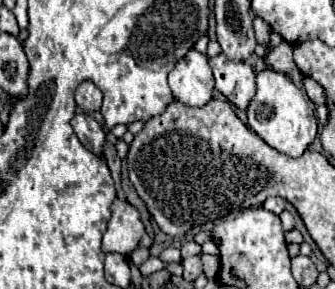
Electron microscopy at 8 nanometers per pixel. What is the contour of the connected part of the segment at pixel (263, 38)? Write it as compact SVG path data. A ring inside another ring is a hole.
M256 17L253 22L256 40L259 44L268 45L270 40L270 26L260 17Z

